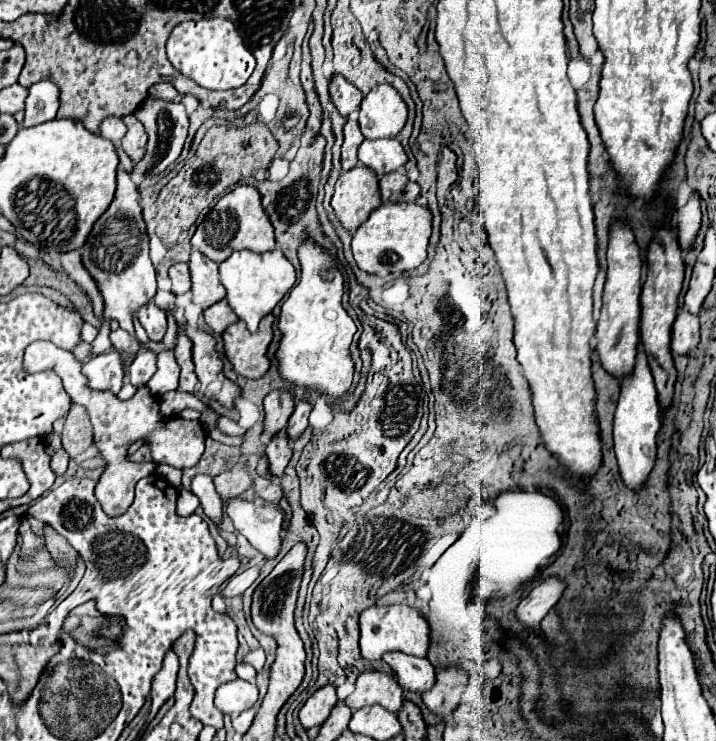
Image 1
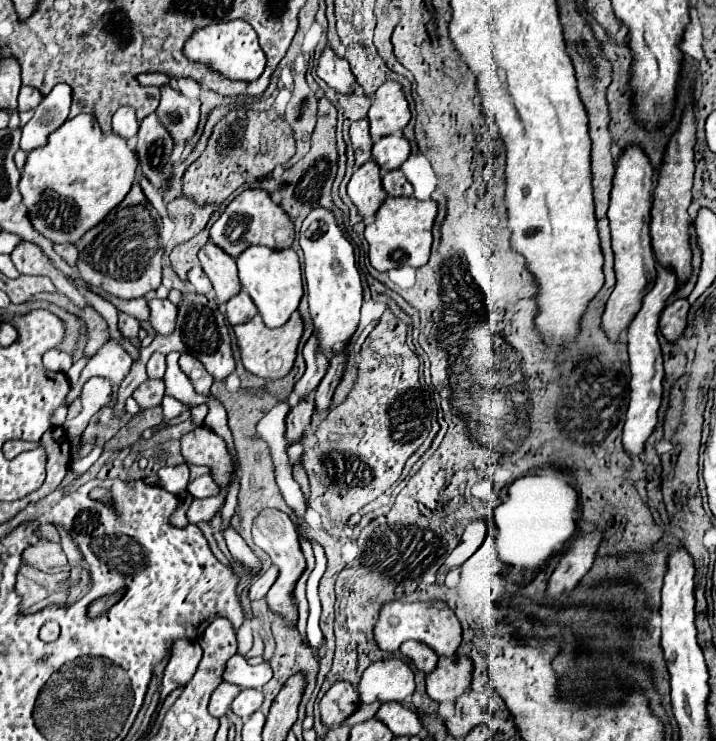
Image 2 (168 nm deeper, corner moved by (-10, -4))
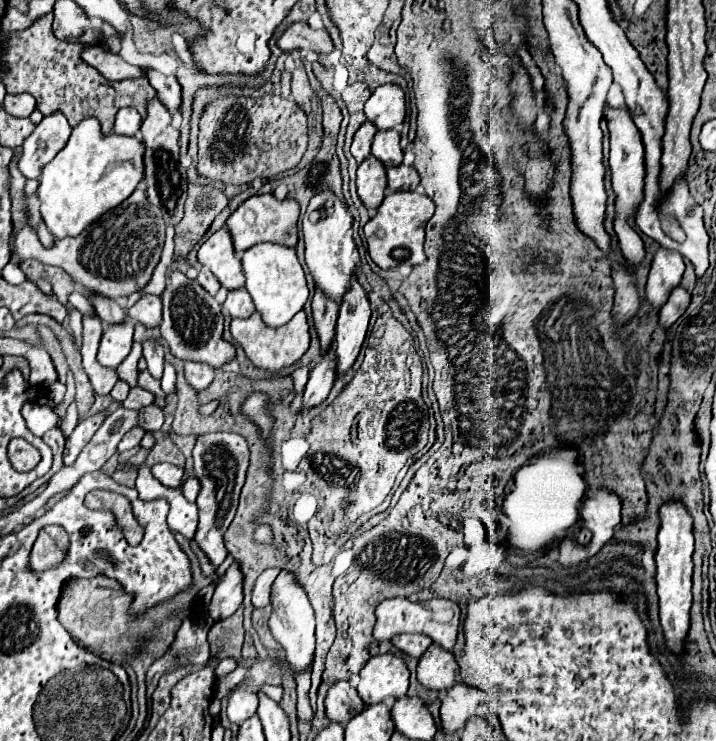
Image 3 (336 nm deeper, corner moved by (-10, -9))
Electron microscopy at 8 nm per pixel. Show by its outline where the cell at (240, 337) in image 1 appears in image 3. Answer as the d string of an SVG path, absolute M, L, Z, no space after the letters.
M304 310L300 314L296 314L288 324L284 324L280 328L266 326L262 322L260 314L254 312L250 318L234 318L230 322L230 332L232 332L234 340L240 342L246 356L258 368L264 368L264 370L270 370L270 372L276 372L276 370L280 370L284 366L294 364L308 350L308 344L310 344L310 326L308 326Z

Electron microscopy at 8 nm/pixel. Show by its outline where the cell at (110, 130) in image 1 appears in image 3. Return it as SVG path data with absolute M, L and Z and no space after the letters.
M122 108L116 114L116 124L114 124L114 132L116 134L124 134L124 136L136 136L138 130L142 126L142 118L136 112L136 108Z

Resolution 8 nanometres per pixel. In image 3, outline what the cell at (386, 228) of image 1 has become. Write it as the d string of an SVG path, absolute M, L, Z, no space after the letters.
M398 190L392 192L384 198L384 202L380 204L378 212L374 218L370 218L364 226L364 236L368 242L368 254L370 258L382 268L394 268L400 262L406 262L410 266L422 264L426 260L424 256L424 228L428 224L428 220L434 214L434 202L424 196L418 194L414 190Z

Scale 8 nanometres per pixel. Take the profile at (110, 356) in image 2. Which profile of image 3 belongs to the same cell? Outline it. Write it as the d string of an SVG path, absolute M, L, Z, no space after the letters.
M124 320L120 324L110 324L100 340L98 348L98 362L106 368L116 368L132 348L132 332L134 332L134 322Z

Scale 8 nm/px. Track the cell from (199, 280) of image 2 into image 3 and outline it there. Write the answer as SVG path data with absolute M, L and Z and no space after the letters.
M202 268L202 270L200 270L200 274L198 274L198 282L200 282L200 286L202 286L204 290L208 290L212 296L216 296L216 292L220 290L220 282L218 282L218 278L216 278L208 268Z

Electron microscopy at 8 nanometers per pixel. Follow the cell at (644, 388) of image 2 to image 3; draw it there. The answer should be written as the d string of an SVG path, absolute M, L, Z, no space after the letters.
M658 248L652 260L652 268L648 274L648 284L646 284L646 300L658 310L664 300L668 298L668 292L680 284L684 272L684 262L682 256L674 250L668 248Z

